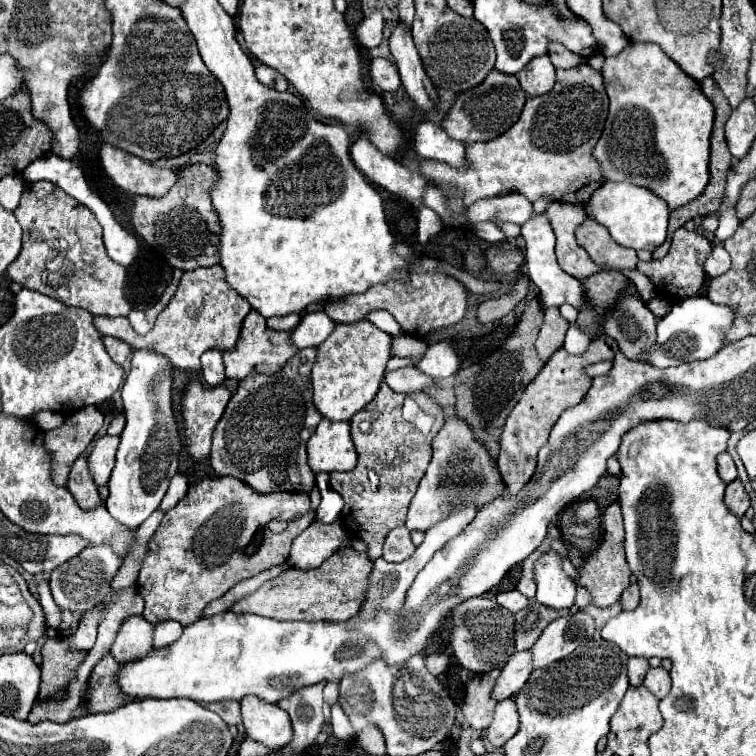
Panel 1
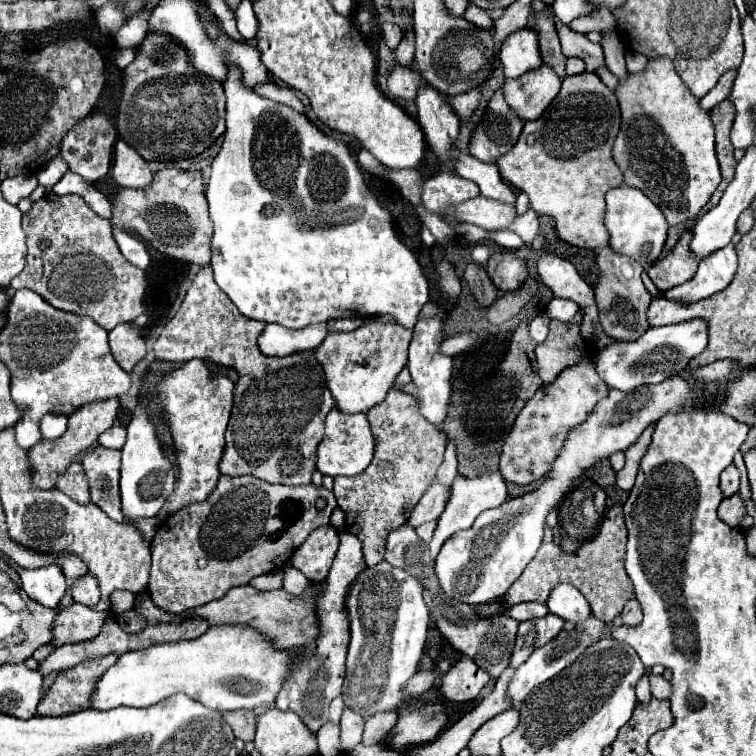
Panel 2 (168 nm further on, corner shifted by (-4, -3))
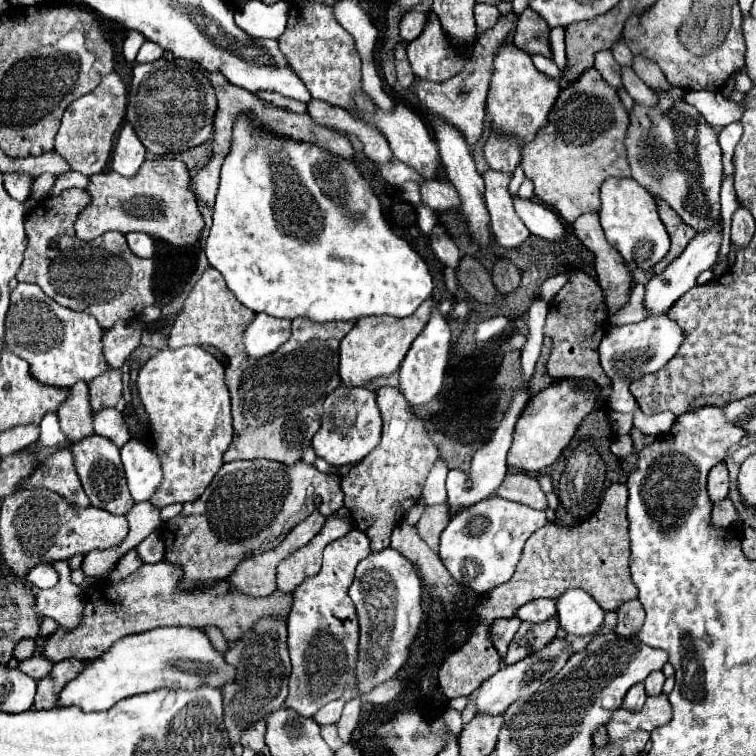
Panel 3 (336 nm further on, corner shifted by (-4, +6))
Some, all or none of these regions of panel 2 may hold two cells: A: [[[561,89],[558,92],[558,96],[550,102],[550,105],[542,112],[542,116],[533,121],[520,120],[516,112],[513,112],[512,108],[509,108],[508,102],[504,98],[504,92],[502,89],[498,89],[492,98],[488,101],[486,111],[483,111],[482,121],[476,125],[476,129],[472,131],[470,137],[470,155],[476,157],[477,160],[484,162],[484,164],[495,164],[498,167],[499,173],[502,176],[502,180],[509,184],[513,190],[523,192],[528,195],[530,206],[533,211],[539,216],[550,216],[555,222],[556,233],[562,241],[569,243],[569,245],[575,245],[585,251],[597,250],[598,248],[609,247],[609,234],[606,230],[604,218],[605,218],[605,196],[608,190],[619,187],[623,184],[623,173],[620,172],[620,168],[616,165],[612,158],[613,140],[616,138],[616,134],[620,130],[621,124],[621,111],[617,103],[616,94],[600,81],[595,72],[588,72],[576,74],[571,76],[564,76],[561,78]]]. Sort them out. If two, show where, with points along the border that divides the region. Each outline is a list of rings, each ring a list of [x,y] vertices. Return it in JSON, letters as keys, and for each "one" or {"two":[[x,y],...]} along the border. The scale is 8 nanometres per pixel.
{"A":{"two":[[525,122],[522,125],[517,140],[495,163]]}}

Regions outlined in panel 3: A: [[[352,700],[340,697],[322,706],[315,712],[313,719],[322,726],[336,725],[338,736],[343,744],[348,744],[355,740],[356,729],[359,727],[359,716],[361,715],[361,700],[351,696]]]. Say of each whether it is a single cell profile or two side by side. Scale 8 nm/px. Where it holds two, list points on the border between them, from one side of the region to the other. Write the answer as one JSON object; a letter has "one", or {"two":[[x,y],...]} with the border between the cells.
{"A":{"two":[[346,698],[341,711],[336,724]]}}

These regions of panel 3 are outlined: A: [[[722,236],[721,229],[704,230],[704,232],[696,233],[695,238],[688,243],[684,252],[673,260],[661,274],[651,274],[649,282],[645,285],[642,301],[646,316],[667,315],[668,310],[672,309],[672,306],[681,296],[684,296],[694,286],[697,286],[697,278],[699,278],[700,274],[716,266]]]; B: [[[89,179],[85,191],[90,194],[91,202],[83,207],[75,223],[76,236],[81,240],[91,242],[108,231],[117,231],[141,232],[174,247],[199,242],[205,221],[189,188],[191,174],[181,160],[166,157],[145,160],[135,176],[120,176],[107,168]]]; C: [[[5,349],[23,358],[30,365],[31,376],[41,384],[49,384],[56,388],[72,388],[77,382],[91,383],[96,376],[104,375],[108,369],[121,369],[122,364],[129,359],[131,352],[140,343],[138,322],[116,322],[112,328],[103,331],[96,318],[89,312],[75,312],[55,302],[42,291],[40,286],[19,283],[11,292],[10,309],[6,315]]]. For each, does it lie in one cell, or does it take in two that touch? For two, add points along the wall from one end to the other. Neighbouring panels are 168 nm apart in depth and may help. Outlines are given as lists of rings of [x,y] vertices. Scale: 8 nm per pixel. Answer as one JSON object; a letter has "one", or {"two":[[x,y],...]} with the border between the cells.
{"A":"one","B":"one","C":{"two":[[103,331],[100,339],[102,357],[111,368]]}}

